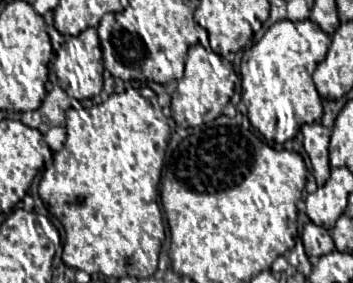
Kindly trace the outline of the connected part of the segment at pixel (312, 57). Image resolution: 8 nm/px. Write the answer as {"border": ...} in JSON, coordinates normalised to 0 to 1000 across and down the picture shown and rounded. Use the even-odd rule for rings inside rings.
{"border":[[[881,71],[779,78],[751,127],[694,177],[683,212],[683,360],[700,375],[711,438],[751,481],[756,509],[824,495],[858,438],[909,431],[909,339],[881,283],[892,233],[921,205],[938,134]]]}

